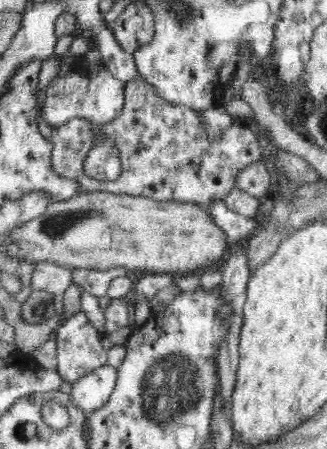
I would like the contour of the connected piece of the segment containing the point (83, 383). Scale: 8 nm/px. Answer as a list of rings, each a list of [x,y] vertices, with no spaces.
[[[108,363],[99,366],[72,383],[71,399],[85,413],[97,411],[109,399],[116,379],[117,370],[113,366]]]

